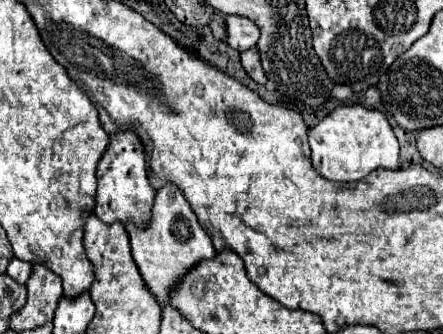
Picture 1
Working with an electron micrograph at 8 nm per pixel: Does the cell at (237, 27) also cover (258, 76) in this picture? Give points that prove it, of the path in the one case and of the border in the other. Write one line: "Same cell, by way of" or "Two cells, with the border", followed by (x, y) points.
Two cells, with the border (240, 53), (242, 51), (249, 50), (249, 48), (256, 47)

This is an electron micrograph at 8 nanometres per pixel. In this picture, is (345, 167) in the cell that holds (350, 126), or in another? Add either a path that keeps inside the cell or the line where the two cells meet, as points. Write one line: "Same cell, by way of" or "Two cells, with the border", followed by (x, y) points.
Same cell, by way of (352, 147)

